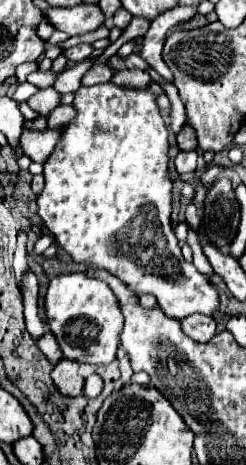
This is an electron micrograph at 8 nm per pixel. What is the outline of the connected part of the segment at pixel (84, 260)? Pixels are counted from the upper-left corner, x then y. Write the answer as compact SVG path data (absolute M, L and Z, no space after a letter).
M152 80L146 90L128 90L128 92L122 90L122 88L118 88L112 82L96 84L96 86L90 86L90 88L86 88L86 86L78 88L76 90L76 98L74 98L74 106L78 108L78 114L66 124L66 128L62 132L62 140L58 142L56 150L50 154L50 158L44 164L46 186L44 186L44 190L36 198L38 216L42 218L42 222L46 224L46 228L54 234L54 238L58 240L58 244L72 256L74 262L84 264L86 268L102 268L102 270L110 272L112 276L118 276L138 296L142 296L142 294L156 296L158 308L162 308L162 312L166 316L176 318L176 320L182 320L182 318L186 318L190 314L214 316L214 312L220 306L218 292L210 284L210 280L196 270L194 264L190 264L190 262L184 260L184 256L180 252L180 246L178 246L178 238L174 236L172 222L170 222L170 216L172 216L172 180L168 178L170 176L170 156L168 156L168 150L170 150L170 142L168 142L170 130L168 130L166 122L162 120L160 110L158 110L158 104L156 104L156 100L158 100L160 94L164 94L164 88L156 80Z

